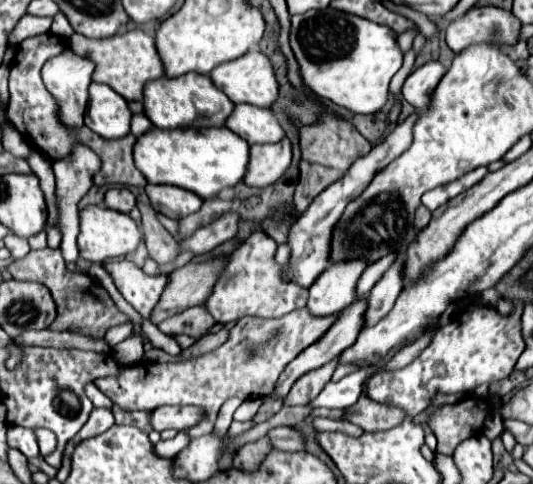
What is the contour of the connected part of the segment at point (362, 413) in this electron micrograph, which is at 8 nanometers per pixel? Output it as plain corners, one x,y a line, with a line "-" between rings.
367,381
363,383
363,391
361,397
355,405
347,407
343,411
343,417
359,427
363,427
363,431
383,431
383,429
391,429
397,427
403,421
403,411
399,411
397,407
385,405
385,403
375,403
373,399
367,397

